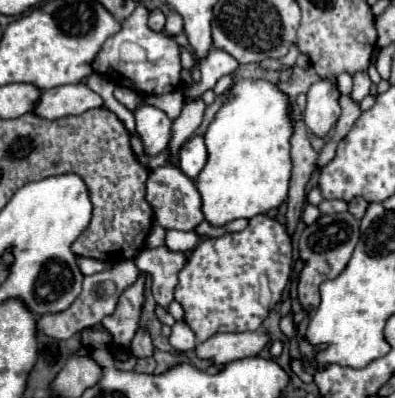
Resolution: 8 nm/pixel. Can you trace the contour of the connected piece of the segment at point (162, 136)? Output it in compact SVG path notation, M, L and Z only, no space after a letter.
M142 105L140 109L136 109L134 117L136 117L136 133L142 139L144 153L150 157L162 153L168 145L170 123L172 123L166 117L166 113L162 113L156 107Z

